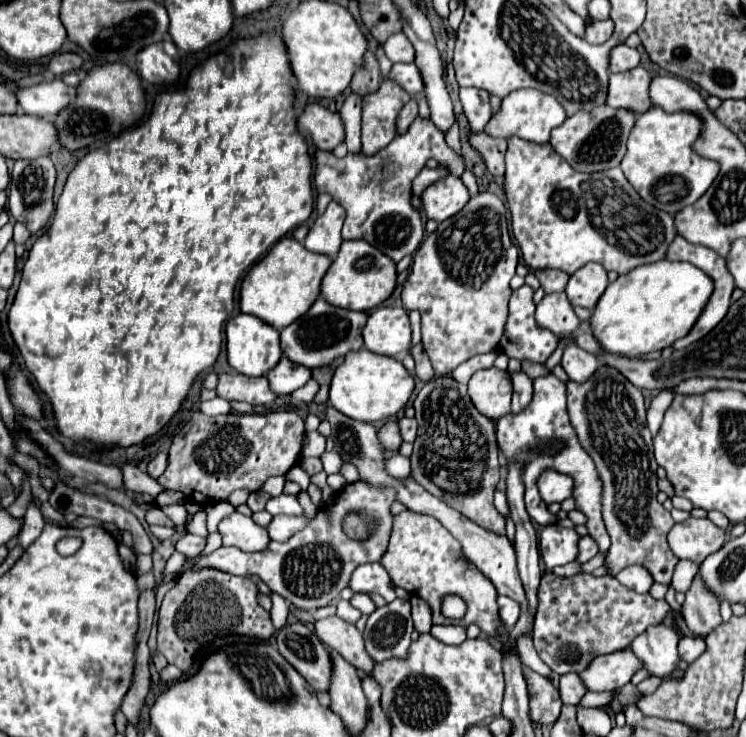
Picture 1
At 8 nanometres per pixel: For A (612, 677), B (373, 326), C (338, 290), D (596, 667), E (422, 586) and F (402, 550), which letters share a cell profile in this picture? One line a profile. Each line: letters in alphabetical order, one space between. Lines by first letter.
A D
B
C
E F

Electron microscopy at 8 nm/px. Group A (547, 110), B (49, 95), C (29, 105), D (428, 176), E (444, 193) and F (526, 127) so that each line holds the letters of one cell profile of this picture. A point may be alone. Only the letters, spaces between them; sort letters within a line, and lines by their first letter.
A F
B C
D
E

